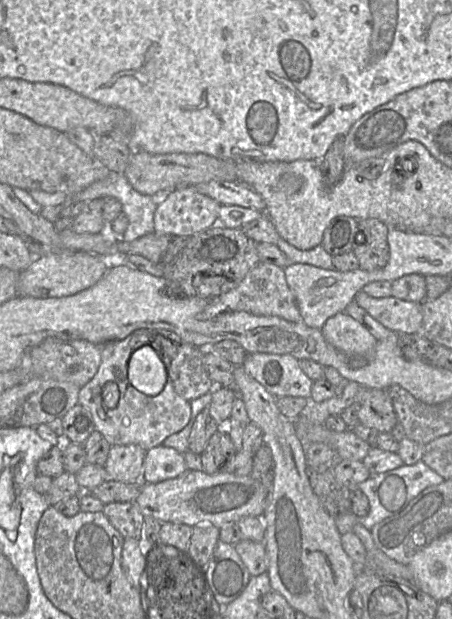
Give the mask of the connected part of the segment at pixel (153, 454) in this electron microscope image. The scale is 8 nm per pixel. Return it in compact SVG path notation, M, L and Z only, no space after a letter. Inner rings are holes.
M160 445L145 453L141 481L157 483L181 476L187 471L184 454Z

